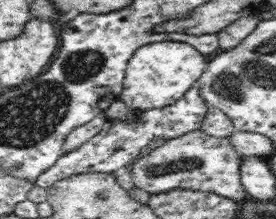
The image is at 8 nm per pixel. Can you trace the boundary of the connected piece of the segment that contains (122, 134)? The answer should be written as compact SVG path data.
M195 85L170 106L140 112L140 122L120 122L108 119L101 133L92 137L86 144L80 145L76 151L63 154L50 169L40 175L35 186L47 190L54 183L74 175L119 173L140 155L142 149L146 148L152 139L164 138L170 141L170 139L176 139L186 133L201 129L209 109L210 107L206 105L204 98L200 95L200 90Z

